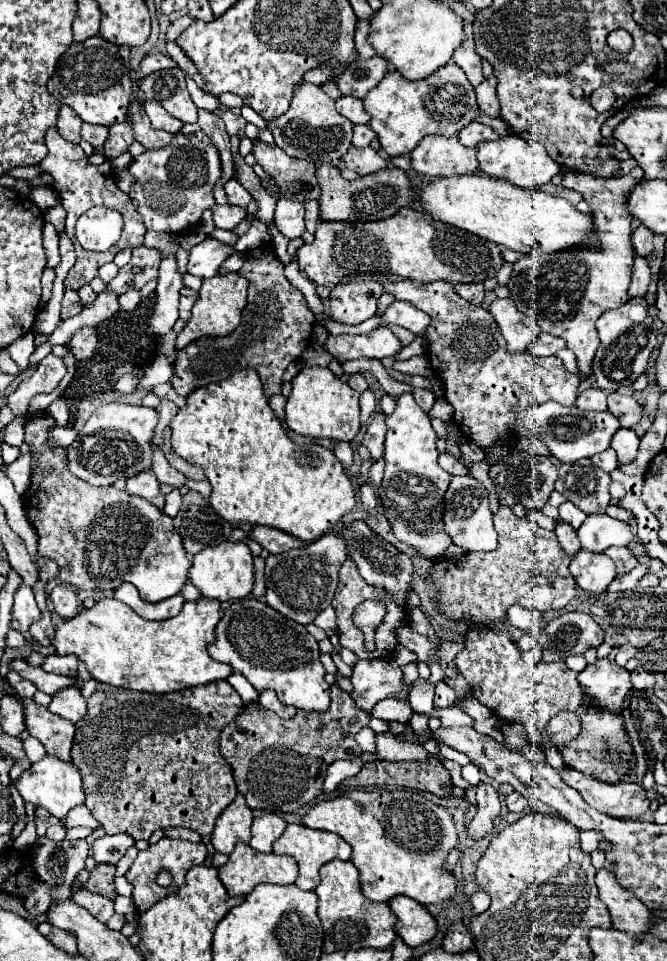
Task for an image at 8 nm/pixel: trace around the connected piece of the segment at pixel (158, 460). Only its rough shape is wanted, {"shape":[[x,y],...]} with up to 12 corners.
{"shape":[[154,449],[154,465],[160,483],[176,489],[186,485],[186,475],[172,469],[164,453]]}

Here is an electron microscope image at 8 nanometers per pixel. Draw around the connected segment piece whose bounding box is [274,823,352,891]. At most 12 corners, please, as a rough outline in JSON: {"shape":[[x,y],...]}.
{"shape":[[298,823],[274,843],[300,867],[296,887],[314,891],[320,867],[350,861],[352,849],[330,831]]}

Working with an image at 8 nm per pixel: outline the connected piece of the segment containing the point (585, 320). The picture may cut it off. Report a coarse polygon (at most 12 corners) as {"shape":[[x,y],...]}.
{"shape":[[640,167],[598,181],[562,169],[596,245],[524,255],[510,299],[562,337],[582,373],[594,323],[628,299]]}

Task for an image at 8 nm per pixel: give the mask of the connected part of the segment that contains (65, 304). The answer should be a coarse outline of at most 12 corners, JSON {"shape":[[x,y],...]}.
{"shape":[[64,289],[62,319],[74,317],[82,311],[76,291]]}

